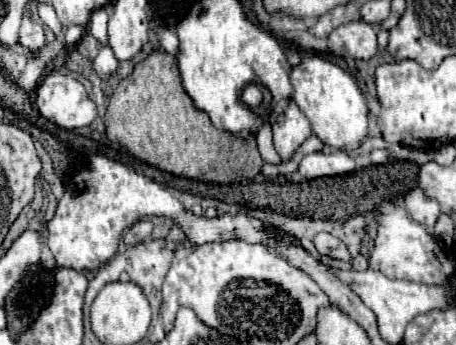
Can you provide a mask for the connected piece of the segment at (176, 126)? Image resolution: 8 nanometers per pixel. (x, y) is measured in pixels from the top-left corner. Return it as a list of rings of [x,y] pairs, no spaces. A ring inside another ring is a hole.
[[[153,51],[145,61],[135,65],[131,77],[123,79],[117,89],[111,95],[107,113],[105,113],[105,127],[107,127],[107,137],[115,143],[119,143],[127,153],[131,153],[135,159],[153,165],[161,171],[173,173],[177,177],[187,177],[195,181],[205,181],[205,183],[233,183],[237,179],[253,179],[263,161],[257,151],[255,137],[249,137],[245,141],[235,139],[227,131],[221,131],[213,127],[211,119],[197,111],[189,95],[185,93],[181,85],[181,75],[177,67],[177,59],[165,51]]]

